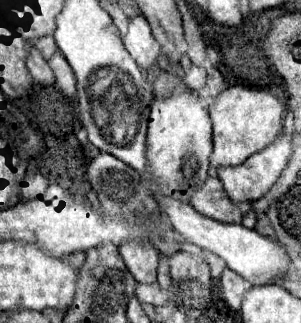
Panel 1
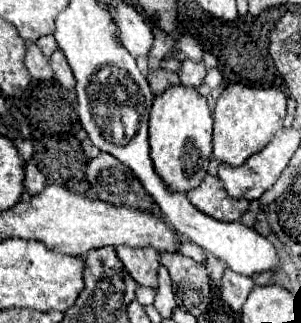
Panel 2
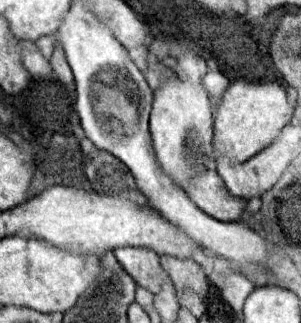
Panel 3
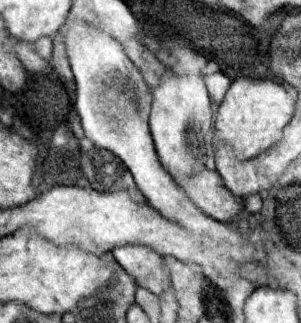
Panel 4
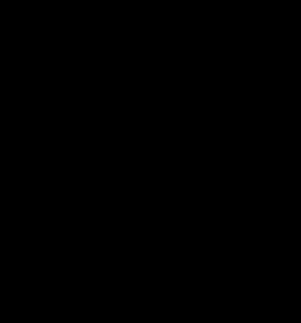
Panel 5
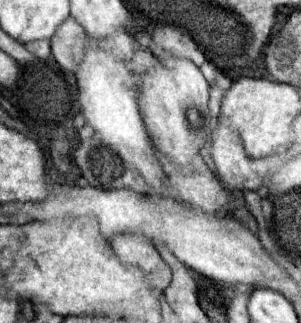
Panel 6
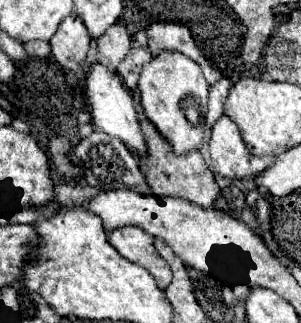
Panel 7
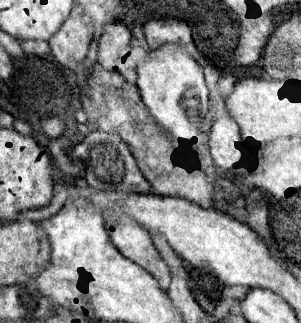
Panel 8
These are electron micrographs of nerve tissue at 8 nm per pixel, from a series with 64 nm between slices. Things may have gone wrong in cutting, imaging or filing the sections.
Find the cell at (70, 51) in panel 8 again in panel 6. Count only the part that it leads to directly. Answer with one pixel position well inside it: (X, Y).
(69, 38)

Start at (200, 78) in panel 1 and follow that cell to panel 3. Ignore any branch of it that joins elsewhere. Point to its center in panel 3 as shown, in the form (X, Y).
(190, 67)

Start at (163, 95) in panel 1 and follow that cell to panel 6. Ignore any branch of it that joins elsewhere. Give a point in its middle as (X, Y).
(143, 61)

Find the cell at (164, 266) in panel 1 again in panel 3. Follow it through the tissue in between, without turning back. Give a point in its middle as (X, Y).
(166, 304)

